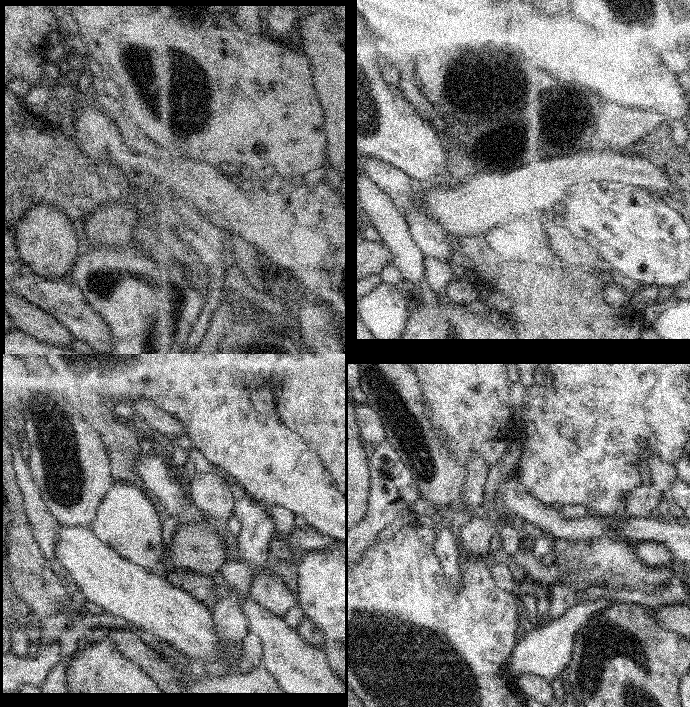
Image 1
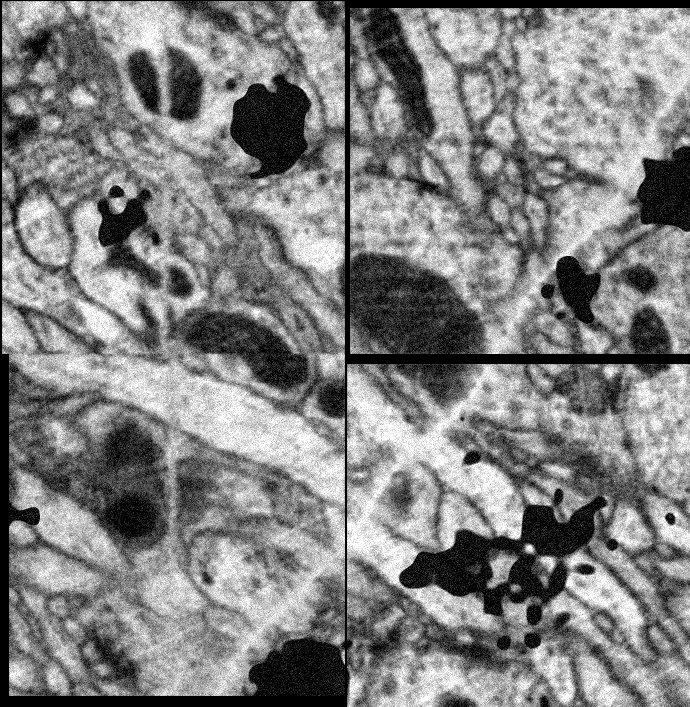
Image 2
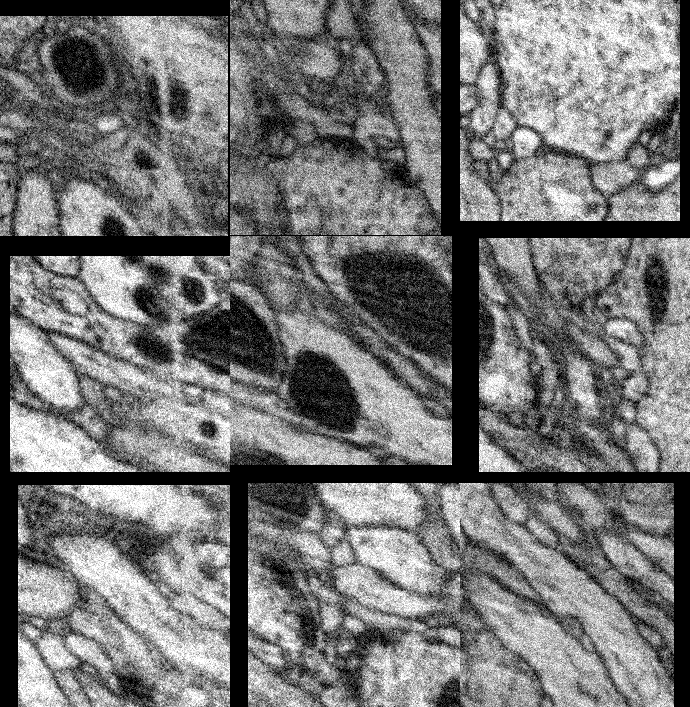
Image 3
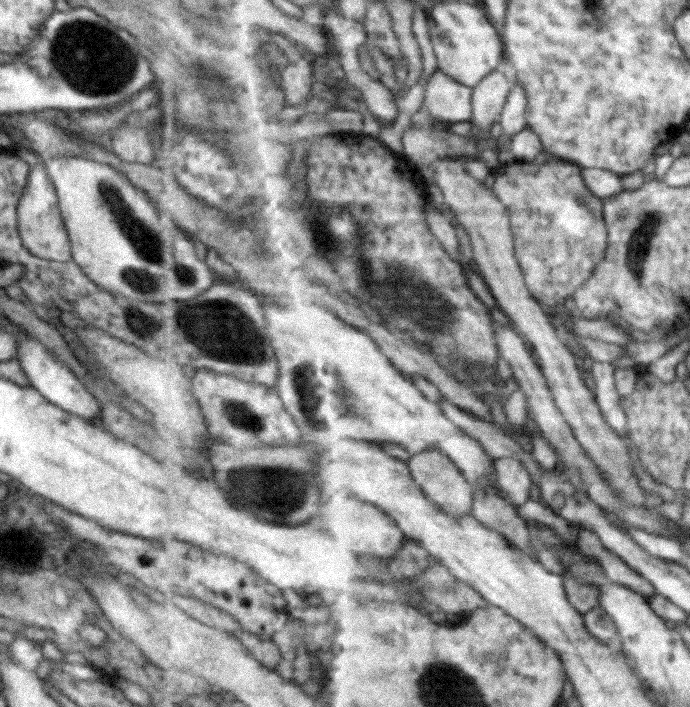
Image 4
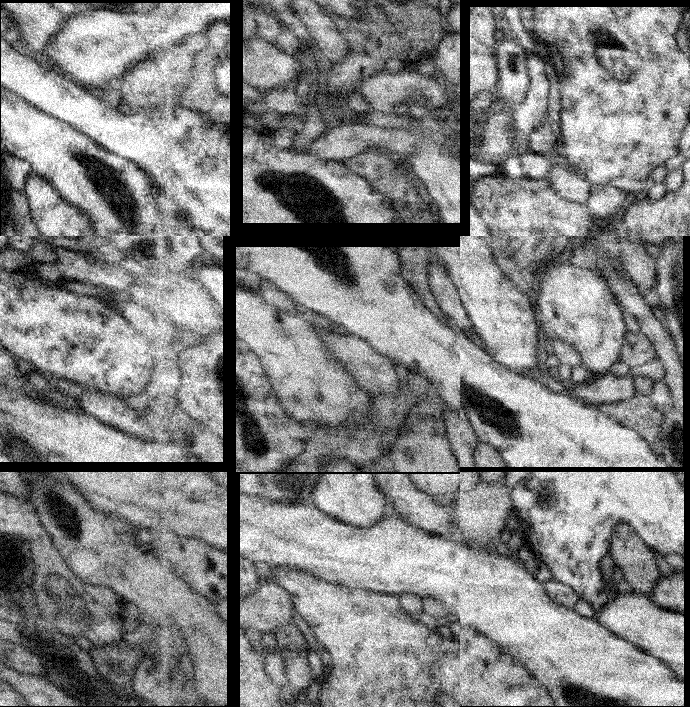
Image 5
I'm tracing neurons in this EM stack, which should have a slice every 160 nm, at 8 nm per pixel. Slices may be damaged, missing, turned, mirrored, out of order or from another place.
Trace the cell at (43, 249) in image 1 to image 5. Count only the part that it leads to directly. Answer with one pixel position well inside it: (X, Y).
(65, 228)

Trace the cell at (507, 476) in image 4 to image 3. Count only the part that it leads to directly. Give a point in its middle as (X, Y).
(512, 503)

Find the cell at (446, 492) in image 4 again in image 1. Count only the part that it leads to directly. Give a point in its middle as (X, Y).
(127, 520)

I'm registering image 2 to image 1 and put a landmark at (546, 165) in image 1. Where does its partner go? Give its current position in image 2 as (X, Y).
(184, 528)

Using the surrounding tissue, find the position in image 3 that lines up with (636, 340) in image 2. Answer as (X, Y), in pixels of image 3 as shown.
(646, 341)

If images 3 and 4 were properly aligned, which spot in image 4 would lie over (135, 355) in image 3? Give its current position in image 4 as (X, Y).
(127, 343)

